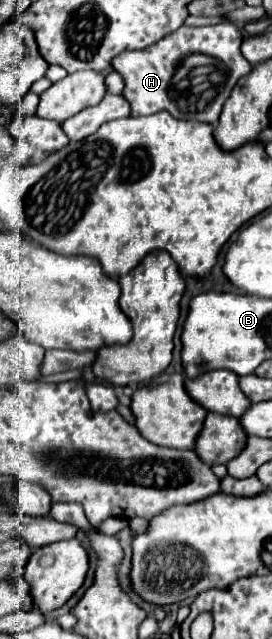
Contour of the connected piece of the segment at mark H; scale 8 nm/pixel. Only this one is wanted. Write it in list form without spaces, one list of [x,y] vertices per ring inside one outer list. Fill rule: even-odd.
[[[221,22],[215,26],[199,26],[199,28],[181,26],[177,28],[177,32],[171,32],[169,36],[161,38],[157,44],[141,52],[125,52],[117,56],[117,60],[113,60],[113,66],[125,82],[123,96],[131,106],[131,116],[145,116],[167,110],[177,120],[197,120],[215,124],[237,80],[251,72],[251,64],[241,56],[239,50],[241,40],[243,40],[241,30],[231,22]],[[195,52],[219,60],[225,72],[223,78],[201,78],[199,82],[193,84],[191,80],[173,82],[173,76],[181,66],[181,62],[185,60],[185,56]]]

